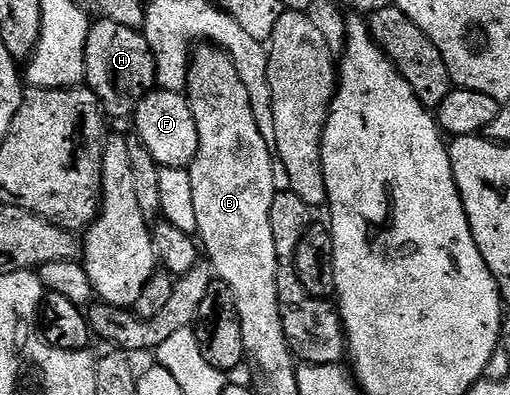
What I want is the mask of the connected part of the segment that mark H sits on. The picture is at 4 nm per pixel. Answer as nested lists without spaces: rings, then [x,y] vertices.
[[[102,17],[95,20],[88,31],[84,47],[85,84],[98,97],[98,104],[111,118],[133,118],[136,107],[155,88],[158,80],[156,49],[150,46],[142,29],[124,27],[121,23],[112,23],[112,19]]]

